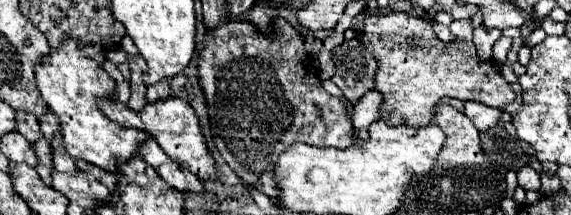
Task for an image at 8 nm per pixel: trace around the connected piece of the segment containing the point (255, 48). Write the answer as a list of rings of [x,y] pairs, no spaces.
[[[275,16],[271,34],[261,34],[247,18],[207,30],[197,62],[197,78],[205,94],[211,134],[217,150],[245,184],[267,194],[269,198],[277,196],[277,188],[273,186],[273,166],[277,164],[279,154],[285,152],[291,142],[301,140],[323,148],[347,148],[353,144],[351,120],[345,104],[325,92],[313,60],[305,50],[303,36],[283,18]]]

